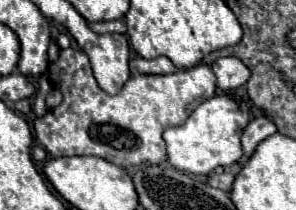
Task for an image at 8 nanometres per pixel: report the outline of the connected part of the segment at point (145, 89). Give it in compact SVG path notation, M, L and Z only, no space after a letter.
M62 50L58 60L50 66L50 80L54 88L58 88L64 96L62 104L48 110L44 118L38 118L34 122L34 132L38 142L48 150L52 158L58 156L100 156L116 166L128 168L128 166L142 166L142 164L160 164L164 160L164 140L162 132L168 126L182 124L194 106L204 102L208 96L214 96L216 92L216 76L210 70L210 66L200 64L188 70L178 70L174 74L134 74L124 84L124 88L118 92L118 96L106 94L98 82L92 76L90 60L82 50Z

